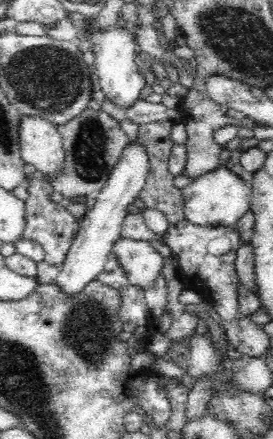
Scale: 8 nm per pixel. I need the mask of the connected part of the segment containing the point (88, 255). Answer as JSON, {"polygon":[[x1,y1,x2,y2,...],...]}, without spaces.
{"polygon":[[140,140,128,144,120,160,115,164,108,178,107,185,95,195,96,202,93,208,87,210,83,216,77,235,70,245,68,254,60,269,59,276,55,279,56,287,65,294,78,294,90,282,93,282,98,273,103,272,103,266,109,252,113,250,115,242,121,236,121,224,129,214,128,206,139,197,140,190,144,188,149,171,149,158,146,149,140,145]]}

